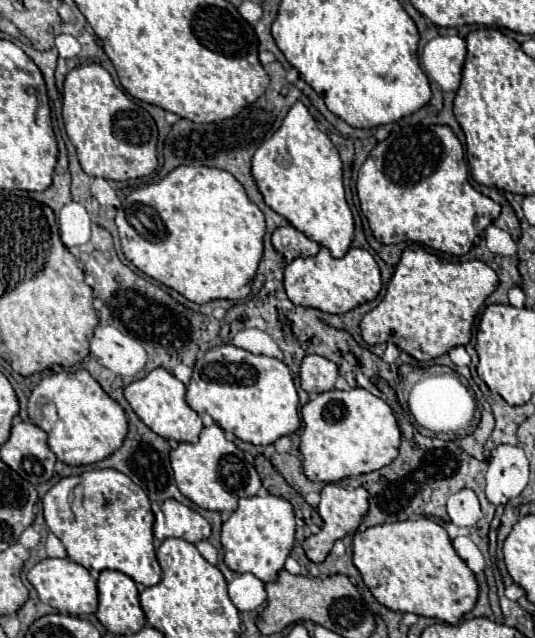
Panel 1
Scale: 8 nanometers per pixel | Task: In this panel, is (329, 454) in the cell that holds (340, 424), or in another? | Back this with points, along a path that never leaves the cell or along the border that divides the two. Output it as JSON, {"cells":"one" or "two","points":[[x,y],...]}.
{"cells":"one","points":[[341,439]]}

